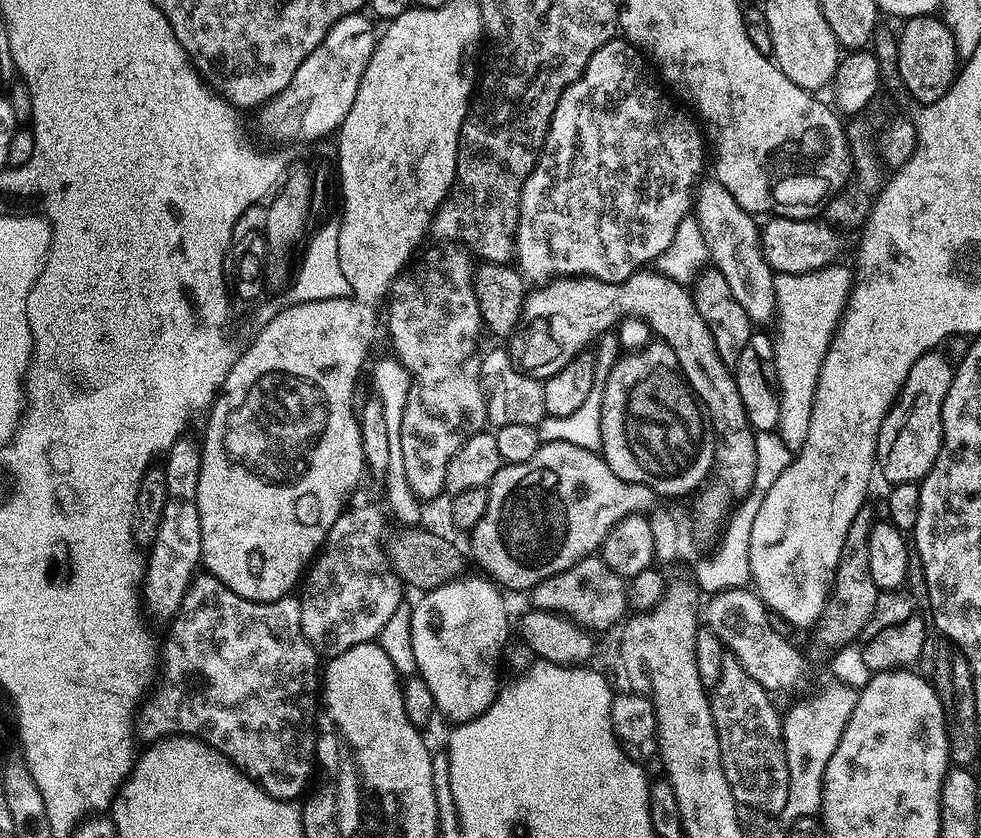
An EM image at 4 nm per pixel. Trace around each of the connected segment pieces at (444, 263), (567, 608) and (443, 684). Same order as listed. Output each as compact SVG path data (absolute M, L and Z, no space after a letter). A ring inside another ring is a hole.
M436 242L433 245L433 248L425 247L409 263L408 267L397 276L386 301L386 309L388 308L388 336L392 339L393 350L396 351L393 352L395 359L399 360L408 369L412 377L412 385L408 391L406 406L402 414L402 463L406 469L406 482L410 482L410 490L414 492L416 499L421 502L432 500L436 495L441 495L444 492L446 466L450 466L450 458L454 458L454 454L458 454L458 450L475 432L481 431L488 424L488 411L484 401L484 385L480 383L480 361L482 356L479 351L476 353L476 339L479 338L480 332L482 333L482 321L478 310L478 298L474 294L474 284L472 282L474 260L461 245L451 242Z
M596 554L538 582L530 590L531 596L532 608L557 612L560 616L565 616L567 620L572 620L581 628L591 630L593 633L604 632L612 627L615 629L629 611L628 586L625 577L610 570L610 566L606 566L604 559Z
M459 578L446 585L438 586L423 593L412 609L410 634L413 640L415 671L430 686L434 694L437 713L452 720L453 725L465 724L482 715L496 700L501 687L500 655L504 652L504 643L508 640L508 608L504 605L505 593L491 579L466 580Z

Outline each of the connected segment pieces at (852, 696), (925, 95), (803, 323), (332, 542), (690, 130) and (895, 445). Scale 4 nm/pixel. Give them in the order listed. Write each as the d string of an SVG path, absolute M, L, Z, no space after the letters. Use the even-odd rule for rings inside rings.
M832 682L829 688L822 689L817 696L798 701L788 713L783 713L786 766L790 770L790 794L783 810L785 817L816 816L819 813L826 762L830 762L830 754L834 754L859 697L857 689Z
M939 15L909 16L903 21L904 29L898 32L897 64L903 91L913 95L922 104L936 104L942 94L956 81L958 57L954 34L950 34Z
M833 262L825 268L802 274L782 272L773 275L776 332L772 345L776 390L780 394L778 433L793 450L799 450L806 442L806 434L810 434L810 410L814 406L818 374L852 289L853 269L840 263Z
M355 506L344 511L329 530L323 548L316 553L303 577L302 587L298 592L302 634L321 657L331 658L350 650L350 646L375 641L386 626L386 622L390 621L394 610L397 610L402 603L400 596L402 581L393 572L389 563L386 537L384 538L385 513L381 512L376 508L355 508Z
M613 38L594 50L584 73L558 98L544 150L522 186L514 260L525 281L592 276L620 284L670 246L678 222L690 215L694 187L704 168L704 148L706 152L701 125L671 98L644 53L631 42Z
M933 350L922 354L910 366L910 374L906 374L906 382L878 430L876 468L879 475L881 472L889 480L889 485L923 480L938 458L942 446L942 402L946 402L946 390L950 390L954 371L953 361L948 361L942 353Z

